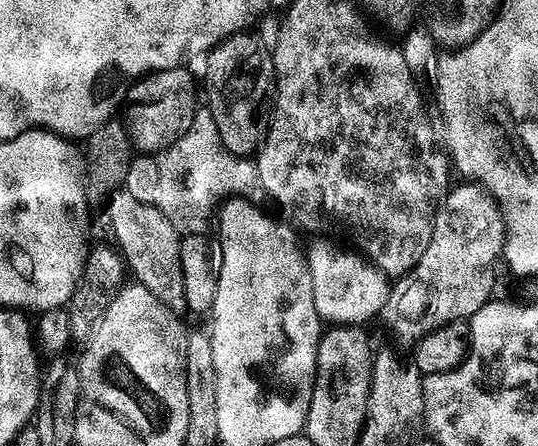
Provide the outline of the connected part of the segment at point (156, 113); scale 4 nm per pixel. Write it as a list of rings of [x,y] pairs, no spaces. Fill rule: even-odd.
[[[179,65],[169,70],[154,70],[131,87],[130,98],[136,101],[136,107],[132,110],[130,133],[137,151],[164,152],[190,128],[198,109],[198,82],[192,79],[190,71],[184,69],[188,68]]]

